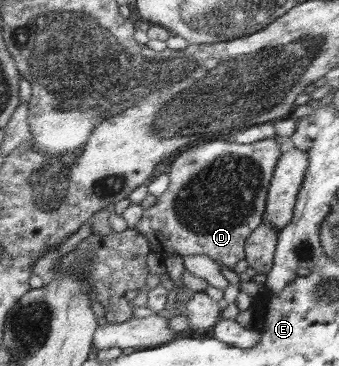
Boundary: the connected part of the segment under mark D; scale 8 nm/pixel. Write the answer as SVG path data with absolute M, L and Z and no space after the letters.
M277 138L259 140L250 144L236 141L210 140L206 144L196 144L170 164L169 187L157 197L153 206L144 209L141 220L135 228L142 236L149 237L153 253L161 259L168 256L192 256L204 254L214 262L233 269L236 262L246 258L245 244L254 230L264 220L270 176L281 158Z

